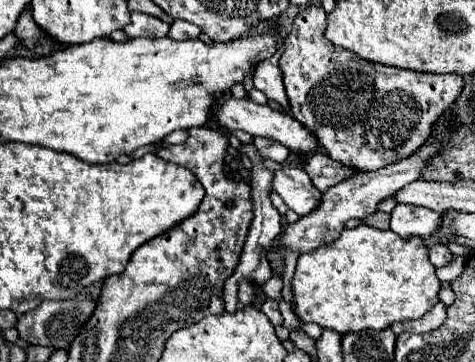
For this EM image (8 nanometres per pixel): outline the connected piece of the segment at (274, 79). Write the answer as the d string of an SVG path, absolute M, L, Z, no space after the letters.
M283 45L269 57L269 59L263 59L261 65L255 67L255 87L265 91L265 95L269 99L275 99L277 103L281 103L285 109L289 107L289 101L287 101L287 95L285 95L285 87L283 87L283 73L279 69L279 57L283 53Z

